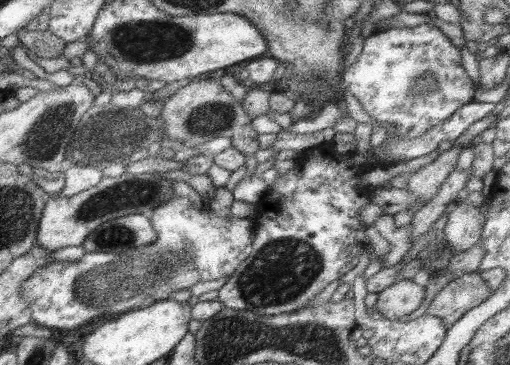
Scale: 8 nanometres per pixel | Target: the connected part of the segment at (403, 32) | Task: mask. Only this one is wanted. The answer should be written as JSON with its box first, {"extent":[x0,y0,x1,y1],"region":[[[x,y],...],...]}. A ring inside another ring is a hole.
{"extent":[340,24,476,139],"region":[[[434,24],[385,28],[363,39],[362,46],[356,61],[340,75],[343,85],[378,124],[394,125],[400,139],[422,136],[436,124],[446,121],[462,104],[472,101],[476,86],[462,68],[460,50]],[[420,74],[432,74],[436,85],[424,93],[412,95],[408,92]]]}

